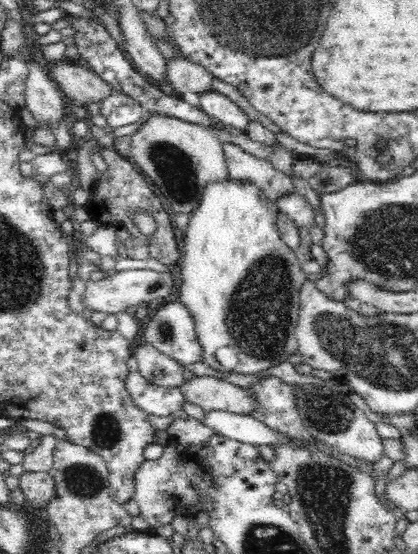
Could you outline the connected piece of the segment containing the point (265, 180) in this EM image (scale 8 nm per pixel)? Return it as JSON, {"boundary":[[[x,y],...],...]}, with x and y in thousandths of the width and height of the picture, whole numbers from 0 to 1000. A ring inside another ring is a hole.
{"boundary":[[[529,256],[550,321],[589,325],[622,339],[648,365],[663,365],[672,354],[696,350],[703,336],[691,316],[663,307],[644,289],[610,285],[572,264],[550,256]]]}

